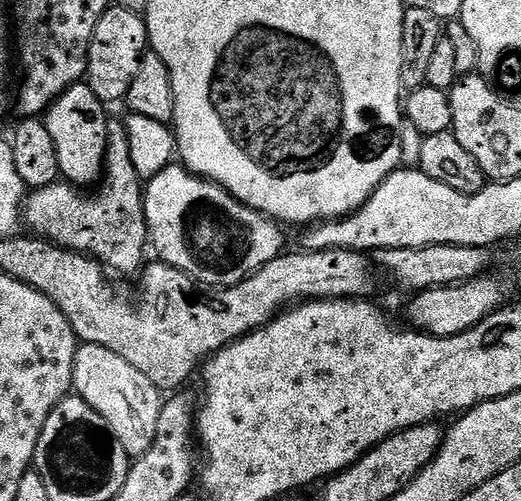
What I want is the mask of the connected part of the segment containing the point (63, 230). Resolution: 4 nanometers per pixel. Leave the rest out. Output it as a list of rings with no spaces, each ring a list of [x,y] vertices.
[[[112,121],[108,124],[104,173],[102,182],[95,190],[85,193],[67,181],[37,187],[27,196],[22,215],[27,226],[29,223],[36,230],[33,232],[49,243],[91,255],[93,259],[100,260],[109,272],[135,276],[145,266],[144,250],[149,250],[150,240],[148,222],[144,216],[142,180],[130,158],[130,137],[126,135],[124,122]]]

